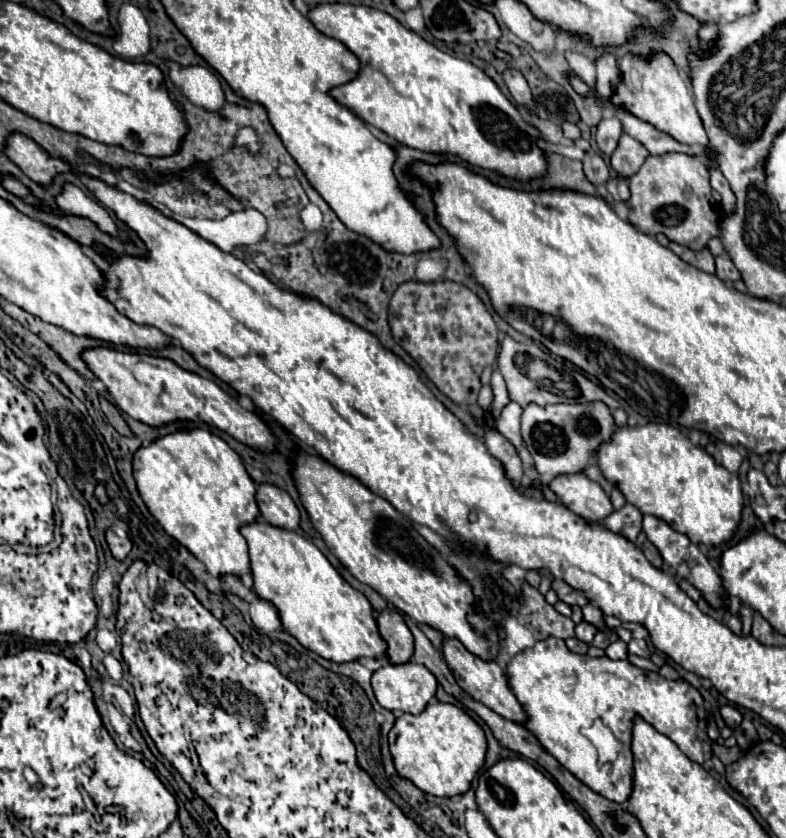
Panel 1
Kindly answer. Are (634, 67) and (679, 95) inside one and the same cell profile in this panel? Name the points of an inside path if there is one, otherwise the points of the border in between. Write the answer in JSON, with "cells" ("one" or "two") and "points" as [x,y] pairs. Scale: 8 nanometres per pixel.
{"cells":"one","points":[[653,84]]}

